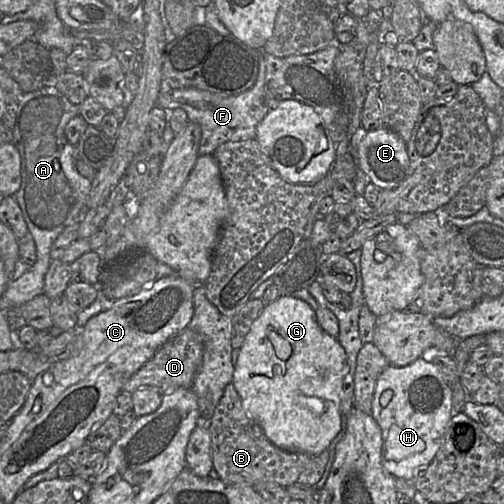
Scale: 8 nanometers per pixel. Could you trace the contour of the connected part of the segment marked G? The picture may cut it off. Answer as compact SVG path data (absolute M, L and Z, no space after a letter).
M280 296L264 309L253 322L250 331L239 349L237 362L234 366L232 384L237 391L242 406L247 414L261 427L266 438L277 448L289 452L303 452L310 455L318 455L327 450L330 442L340 432L342 426L342 411L340 409L340 397L345 375L349 368L346 363L345 350L336 338L324 332L319 326L315 311L304 301L291 297Z

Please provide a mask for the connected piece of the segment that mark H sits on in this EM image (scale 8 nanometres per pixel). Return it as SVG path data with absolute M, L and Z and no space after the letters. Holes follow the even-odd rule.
M422 358L403 367L389 364L377 379L370 414L381 429L382 465L395 478L412 482L432 462L443 443L452 418L452 389L443 380L439 369L432 362L424 361ZM385 390L391 390L393 396L388 405L382 407L379 399Z

